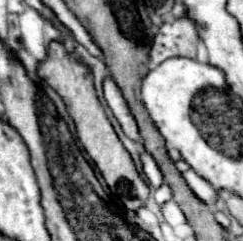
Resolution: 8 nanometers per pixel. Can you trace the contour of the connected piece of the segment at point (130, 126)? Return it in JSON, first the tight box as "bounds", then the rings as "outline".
{"bounds":[103,77,139,141],"outline":[[[105,77],[105,81],[103,81],[103,95],[105,95],[105,101],[107,101],[109,109],[113,111],[115,119],[119,121],[123,133],[125,133],[129,139],[133,139],[133,141],[139,141],[137,123],[135,123],[135,119],[133,119],[133,115],[131,115],[131,111],[129,111],[129,107],[127,107],[127,101],[123,99],[119,87],[115,85],[115,81],[113,81],[111,77]]]}

